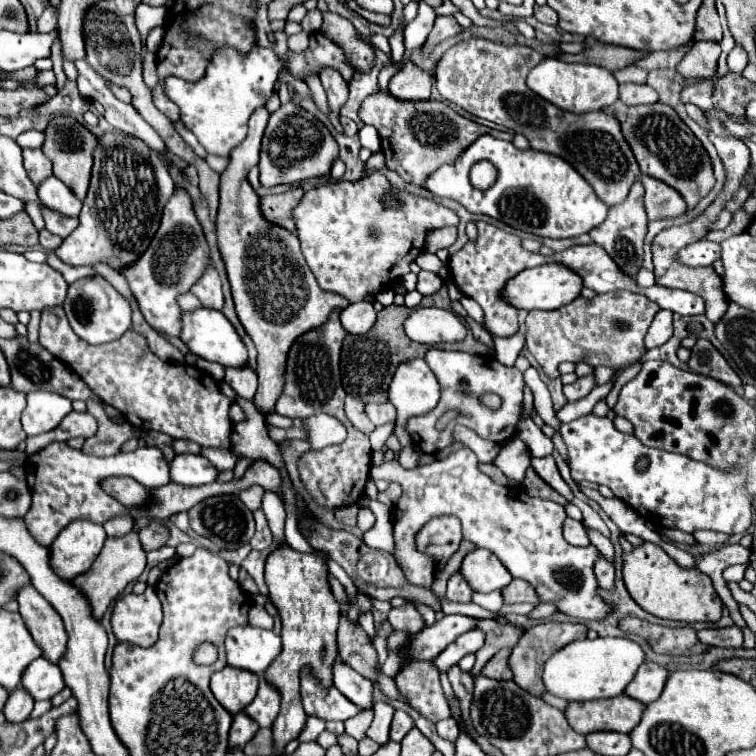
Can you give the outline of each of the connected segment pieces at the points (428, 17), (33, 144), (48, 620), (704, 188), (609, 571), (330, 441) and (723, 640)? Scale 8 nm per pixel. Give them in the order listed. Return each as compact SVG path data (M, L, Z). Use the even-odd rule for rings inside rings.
M419 1L419 13L417 17L405 27L405 57L403 57L403 63L409 61L409 55L411 55L411 49L419 47L425 43L427 35L431 33L431 27L437 19L437 13L431 5L427 5L425 1Z
M35 129L25 131L25 133L21 133L21 135L15 139L15 143L17 143L21 149L41 149L41 147L43 147L43 133L41 133L41 131L35 131Z
M25 585L17 593L19 613L31 631L35 643L43 649L43 657L51 663L59 663L67 647L67 633L59 613L43 599L33 585Z
M617 101L613 107L607 107L605 111L621 121L623 135L631 145L631 151L641 167L641 173L655 177L679 191L679 195L687 203L687 211L693 211L693 207L713 189L715 175L711 159L701 141L681 121L673 107L665 103L627 107L621 101Z
M603 555L595 563L595 577L599 581L601 589L611 589L613 587L613 563L607 561Z
M319 413L319 415L313 415L303 421L309 431L308 441L311 443L311 447L323 449L323 447L343 442L347 436L345 427L331 415L325 415L325 413ZM313 435L315 435L315 439L313 439Z
M737 625L731 627L711 627L711 629L701 629L697 633L699 641L705 645L713 647L741 647L743 643L735 643L735 639L743 639L743 631Z

